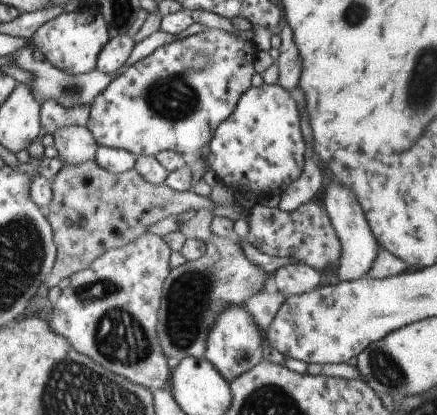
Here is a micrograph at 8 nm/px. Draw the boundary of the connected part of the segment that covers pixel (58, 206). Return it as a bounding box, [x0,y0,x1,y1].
[45,158,214,288]

